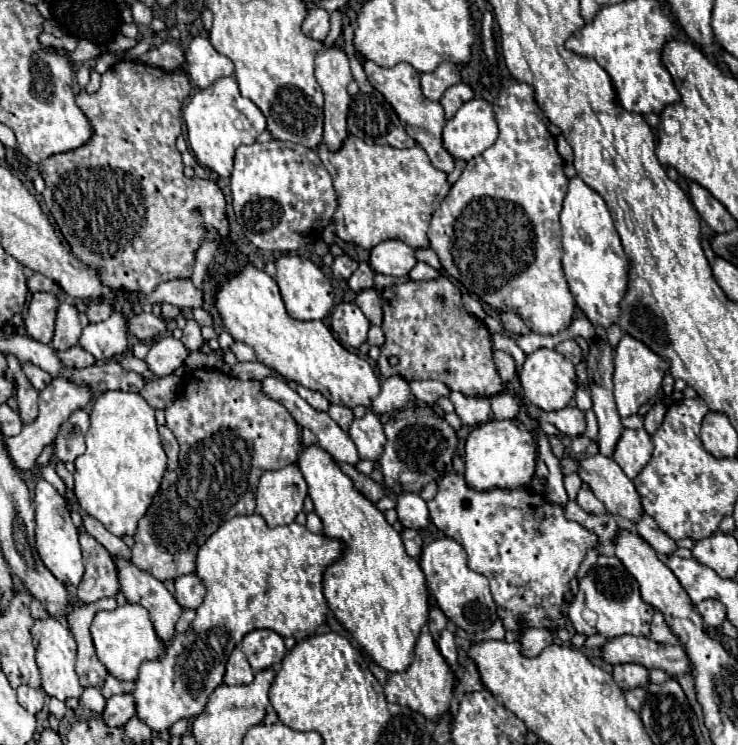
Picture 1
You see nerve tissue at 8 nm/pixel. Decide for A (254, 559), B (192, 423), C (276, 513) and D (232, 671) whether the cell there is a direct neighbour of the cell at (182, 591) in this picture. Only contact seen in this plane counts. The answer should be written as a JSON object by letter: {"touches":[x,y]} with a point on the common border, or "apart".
{"A":{"touches":[203,586]},"B":{"touches":[183,575]},"C":"apart","D":"apart"}

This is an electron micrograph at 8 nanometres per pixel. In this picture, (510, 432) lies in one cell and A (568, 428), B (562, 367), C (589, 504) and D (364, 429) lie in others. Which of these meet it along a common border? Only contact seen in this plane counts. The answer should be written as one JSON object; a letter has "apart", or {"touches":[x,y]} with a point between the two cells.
{"A":"apart","B":"apart","C":"apart","D":"apart"}

